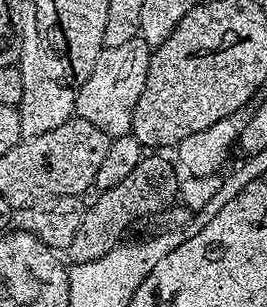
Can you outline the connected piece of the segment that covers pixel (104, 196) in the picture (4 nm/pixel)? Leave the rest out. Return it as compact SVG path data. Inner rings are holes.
M157 152L146 155L139 166L128 174L127 179L114 187L104 189L99 194L101 196L86 207L83 226L79 226L74 241L67 249L68 259L73 264L95 262L95 258L103 258L103 254L111 254L111 250L115 250L118 244L126 239L125 231L136 220L161 210L166 211L176 201L180 193L181 176L174 161L163 156L166 155Z

